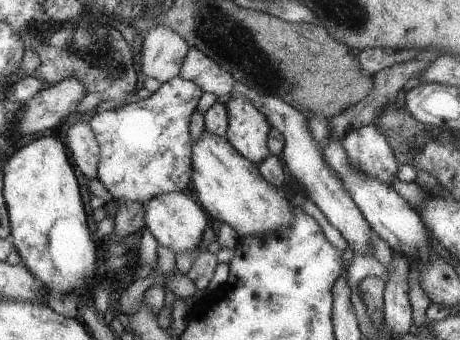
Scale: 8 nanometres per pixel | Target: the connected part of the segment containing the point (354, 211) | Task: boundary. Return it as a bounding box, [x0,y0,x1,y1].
[231,82,372,256]

